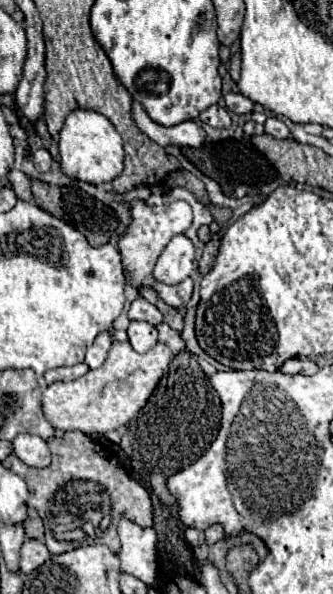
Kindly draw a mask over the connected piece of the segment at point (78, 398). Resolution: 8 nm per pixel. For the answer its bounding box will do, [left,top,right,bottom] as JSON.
[42,341,172,435]

